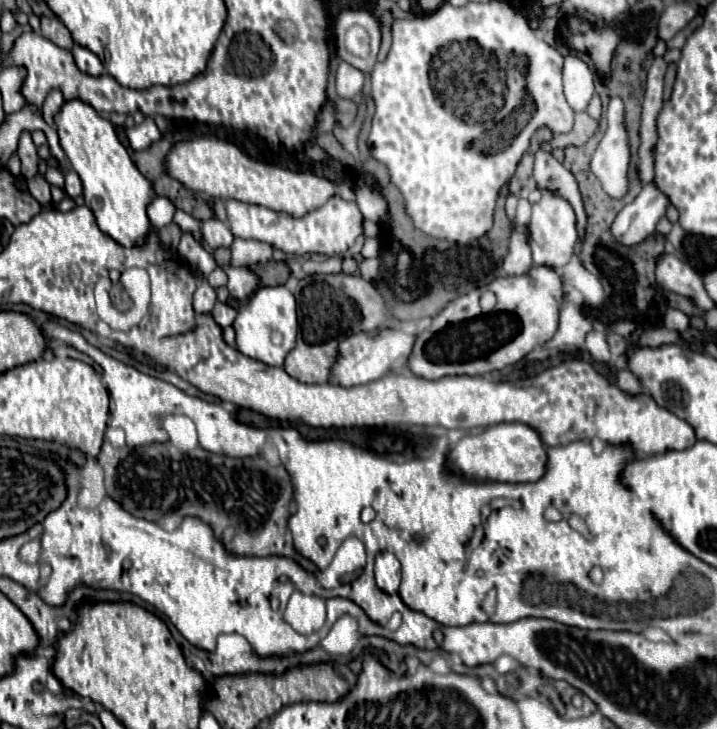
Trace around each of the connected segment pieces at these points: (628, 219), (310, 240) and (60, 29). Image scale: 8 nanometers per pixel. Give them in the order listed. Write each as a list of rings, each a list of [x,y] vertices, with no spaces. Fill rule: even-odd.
[[[656,183],[644,185],[634,203],[624,207],[624,245],[636,245],[654,233],[660,217],[666,215],[670,201]]]
[[[228,199],[226,211],[228,211],[230,231],[234,237],[258,239],[294,255],[302,255],[302,253],[342,255],[362,233],[362,213],[358,205],[356,205],[356,215],[308,215],[302,219],[294,219],[288,217],[286,213],[276,213],[262,205],[250,205],[236,199]]]
[[[42,17],[40,25],[42,25],[42,35],[46,39],[50,39],[52,43],[56,43],[56,45],[60,45],[64,49],[72,49],[74,39],[72,39],[70,31],[66,29],[66,25],[60,19],[56,19],[56,17]]]

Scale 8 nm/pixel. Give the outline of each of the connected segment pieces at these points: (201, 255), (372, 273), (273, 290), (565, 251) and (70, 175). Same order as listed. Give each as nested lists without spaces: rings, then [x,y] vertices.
[[[184,233],[182,239],[180,239],[178,255],[180,255],[186,263],[190,263],[190,265],[194,265],[198,271],[202,271],[204,275],[208,275],[208,273],[212,273],[212,271],[216,269],[216,263],[214,263],[214,259],[212,259],[212,255],[210,255],[192,235],[188,235],[188,233]]]
[[[378,257],[360,259],[360,275],[366,281],[372,281],[378,275]]]
[[[260,287],[254,291],[250,297],[248,309],[242,309],[234,321],[236,329],[236,349],[240,353],[254,357],[266,365],[276,365],[282,367],[284,357],[296,343],[296,301],[294,295],[284,287]]]
[[[544,191],[542,199],[532,205],[532,219],[528,225],[528,239],[532,247],[532,257],[536,265],[552,265],[554,269],[562,269],[574,255],[574,245],[578,239],[576,231],[576,215],[570,203],[556,195],[554,191]]]
[[[74,171],[66,173],[66,189],[64,189],[70,197],[78,197],[82,195],[82,181],[78,179],[78,175]]]

